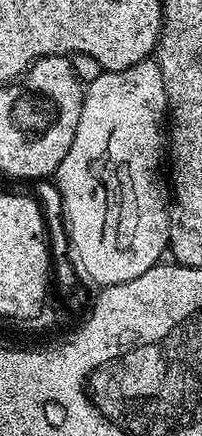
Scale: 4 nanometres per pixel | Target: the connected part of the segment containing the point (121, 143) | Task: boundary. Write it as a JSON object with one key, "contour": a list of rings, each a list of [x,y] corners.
{"contour":[[[147,60],[132,64],[132,68],[105,71],[85,87],[76,136],[72,136],[72,148],[68,148],[64,160],[60,160],[56,179],[58,194],[62,197],[62,218],[66,221],[66,234],[74,253],[72,261],[98,288],[144,276],[148,268],[163,261],[162,253],[167,253],[170,244],[170,207],[168,186],[164,181],[164,123],[167,118],[164,76],[157,61]]]}

